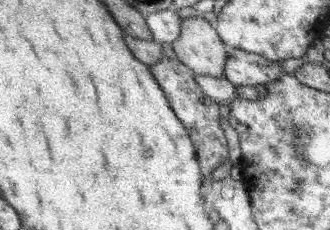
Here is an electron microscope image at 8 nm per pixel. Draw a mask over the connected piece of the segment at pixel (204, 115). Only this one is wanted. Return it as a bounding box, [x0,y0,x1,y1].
[149,42,229,176]

